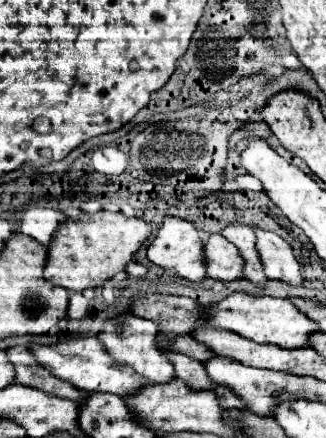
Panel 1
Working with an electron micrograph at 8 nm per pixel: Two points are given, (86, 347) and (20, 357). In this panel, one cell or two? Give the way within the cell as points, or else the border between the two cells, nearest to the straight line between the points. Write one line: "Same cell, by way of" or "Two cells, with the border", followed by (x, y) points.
Two cells, with the border (30, 346), (31, 355), (44, 368), (47, 368), (47, 371), (53, 372), (60, 380), (70, 382), (70, 384), (82, 390)

